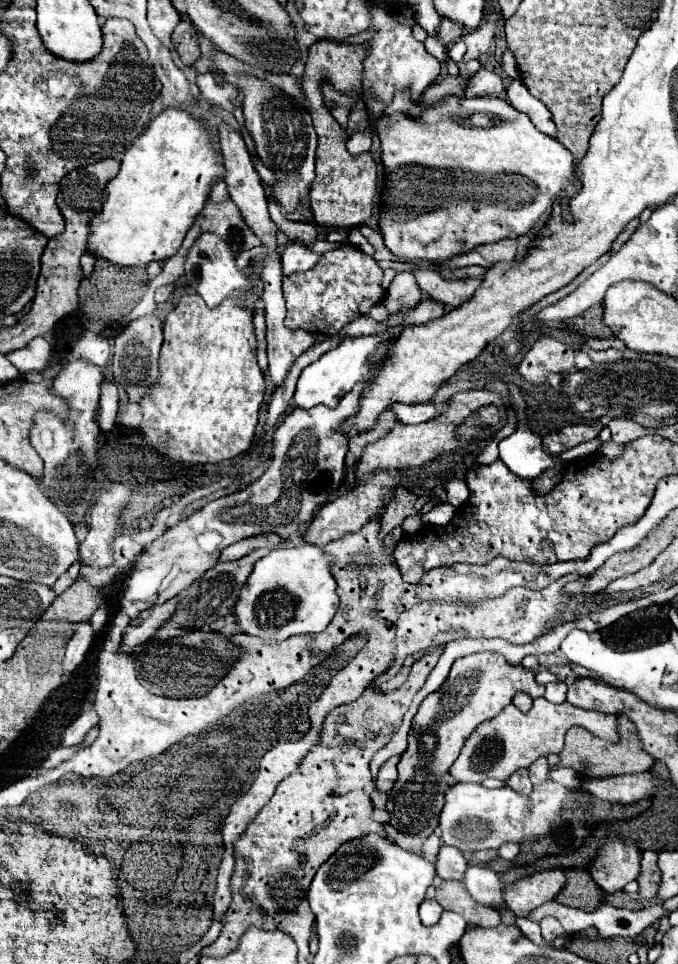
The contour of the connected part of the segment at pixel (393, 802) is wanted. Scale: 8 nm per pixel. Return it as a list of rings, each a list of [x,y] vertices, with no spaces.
[[[475,653],[475,655],[467,655],[461,657],[453,663],[451,673],[447,677],[447,681],[443,683],[443,687],[439,687],[439,691],[431,693],[429,697],[425,697],[425,701],[421,703],[417,715],[413,717],[413,725],[409,731],[409,747],[407,751],[401,755],[399,761],[399,779],[395,781],[391,793],[389,793],[389,801],[387,801],[387,809],[391,813],[391,825],[401,831],[401,833],[411,833],[411,835],[421,835],[421,837],[429,837],[435,827],[439,825],[439,815],[445,803],[445,791],[447,791],[447,779],[445,775],[449,773],[453,761],[457,759],[463,743],[467,741],[467,737],[475,731],[475,727],[487,719],[493,719],[505,705],[511,703],[513,695],[517,691],[523,691],[527,695],[535,697],[543,697],[545,687],[535,683],[535,673],[529,669],[523,669],[521,665],[513,667],[509,663],[505,663],[505,659],[501,655],[493,655],[493,653]]]

